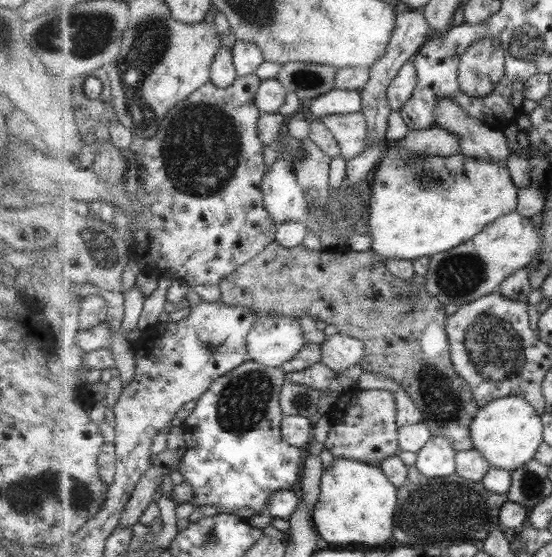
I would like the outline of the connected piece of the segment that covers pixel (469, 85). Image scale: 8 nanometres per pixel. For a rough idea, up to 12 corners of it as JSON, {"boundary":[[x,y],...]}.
{"boundary":[[478,39],[458,58],[460,87],[491,95],[505,75],[500,39]]}

